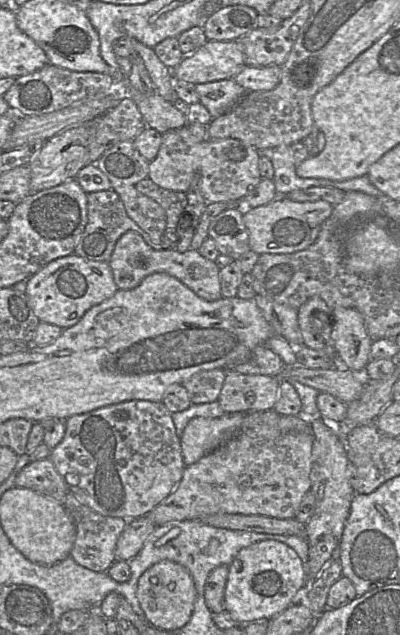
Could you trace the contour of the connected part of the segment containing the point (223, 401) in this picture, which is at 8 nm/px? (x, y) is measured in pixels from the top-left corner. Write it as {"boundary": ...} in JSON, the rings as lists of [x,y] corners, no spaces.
{"boundary":[[[226,371],[217,399],[225,413],[246,413],[274,408],[281,378]]]}

